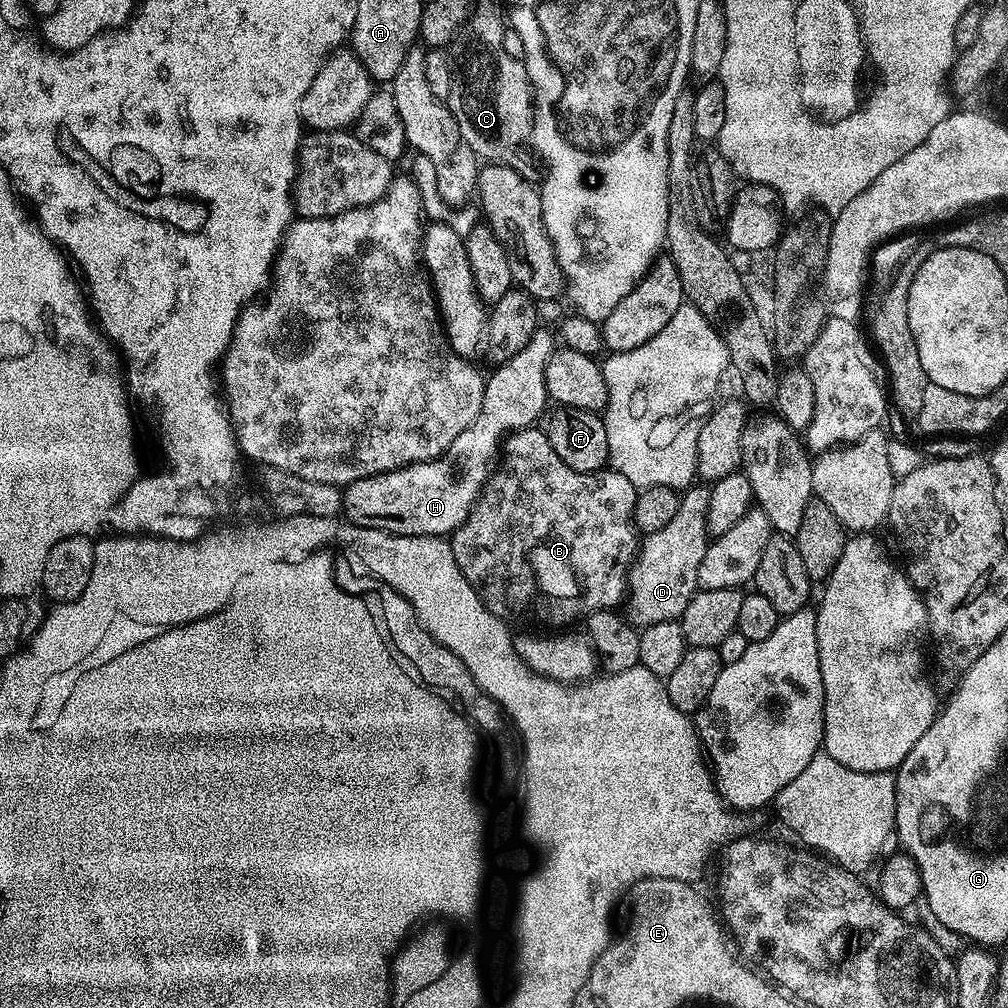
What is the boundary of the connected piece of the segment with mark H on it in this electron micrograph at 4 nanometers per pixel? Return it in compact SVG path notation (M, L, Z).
M544 326L537 327L536 333L526 342L526 346L522 346L522 350L518 350L513 356L507 357L503 361L505 364L492 377L489 375L485 379L478 418L474 418L474 422L470 422L470 426L466 426L466 430L462 430L462 434L454 438L452 445L440 457L428 461L427 464L407 464L405 468L362 478L347 485L343 489L343 515L357 528L381 528L384 532L399 532L402 536L447 537L468 523L468 516L475 508L484 485L491 480L497 467L502 441L511 432L521 432L524 428L533 427L537 423L536 419L545 415L544 407L549 407L550 404L546 390L546 366L557 347L557 341L552 341L551 334Z

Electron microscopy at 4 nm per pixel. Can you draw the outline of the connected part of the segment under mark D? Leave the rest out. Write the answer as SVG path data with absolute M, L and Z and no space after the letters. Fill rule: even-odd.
M693 486L681 495L678 514L674 514L674 519L667 526L662 526L662 530L649 532L643 537L630 569L630 595L626 600L626 604L632 607L631 615L637 625L679 621L690 598L696 595L698 566L702 566L702 558L710 543L709 510L709 489Z

